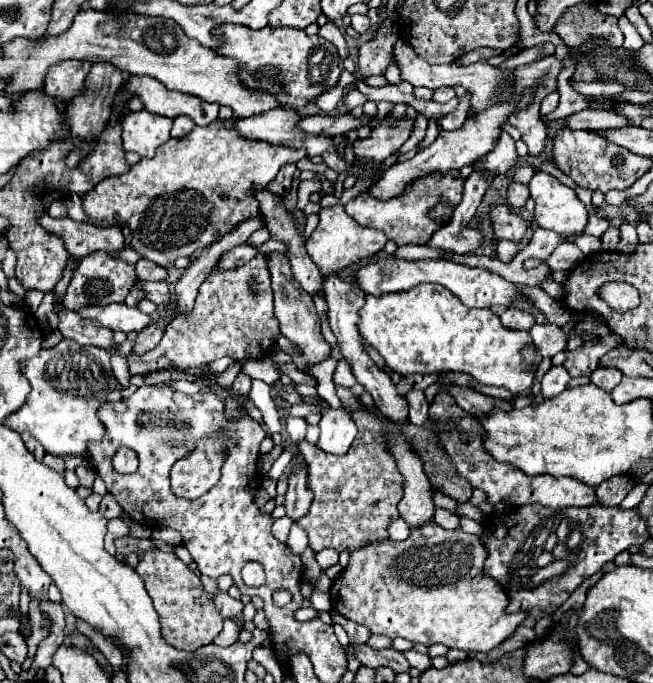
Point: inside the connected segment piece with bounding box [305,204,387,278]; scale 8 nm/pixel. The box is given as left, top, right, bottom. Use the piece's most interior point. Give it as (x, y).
(337, 242)

